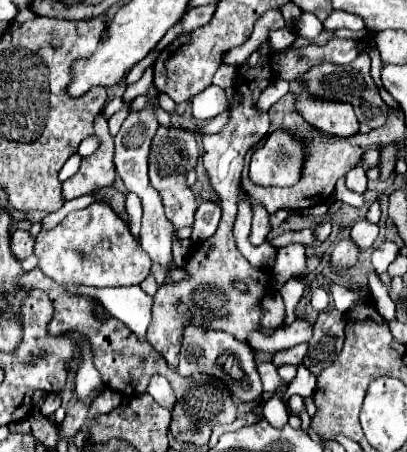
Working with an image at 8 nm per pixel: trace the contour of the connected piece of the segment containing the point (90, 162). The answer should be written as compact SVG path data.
M102 114L96 118L94 128L96 128L100 146L92 156L84 158L80 164L80 170L74 176L70 176L66 184L62 184L62 194L66 202L114 184L114 176L116 176L114 162L112 162L114 138L108 134L108 124L102 118Z

